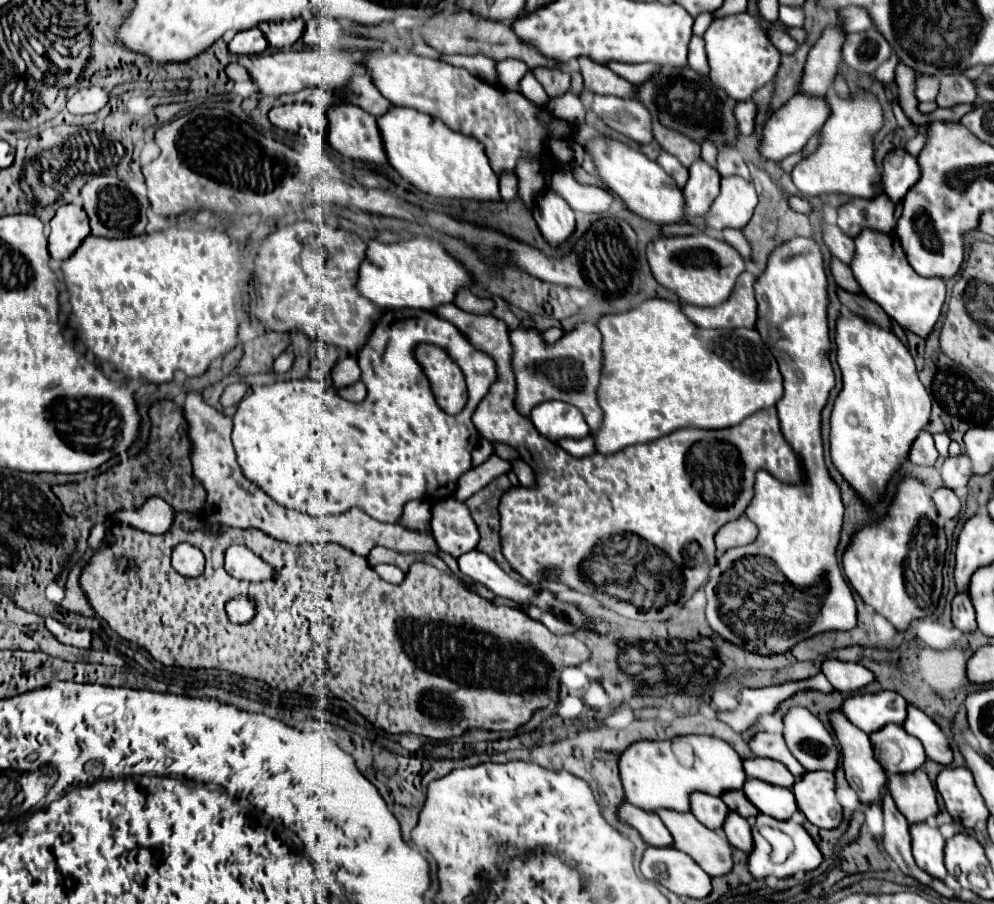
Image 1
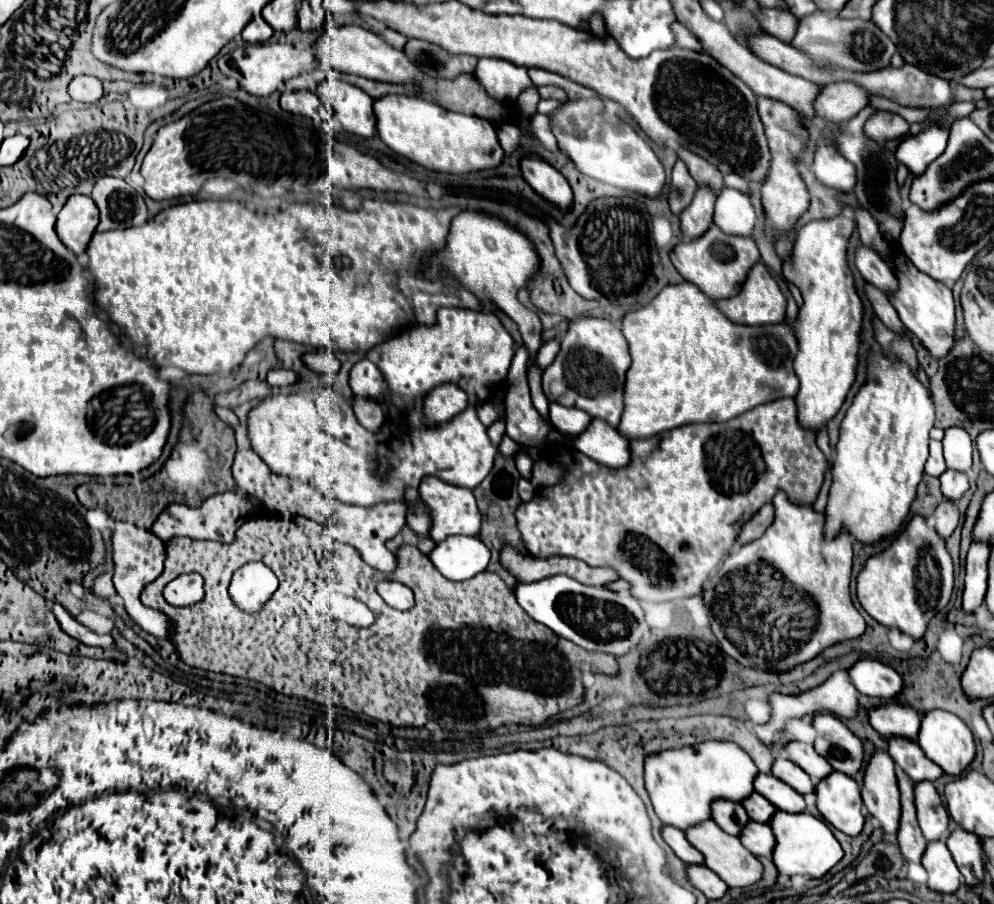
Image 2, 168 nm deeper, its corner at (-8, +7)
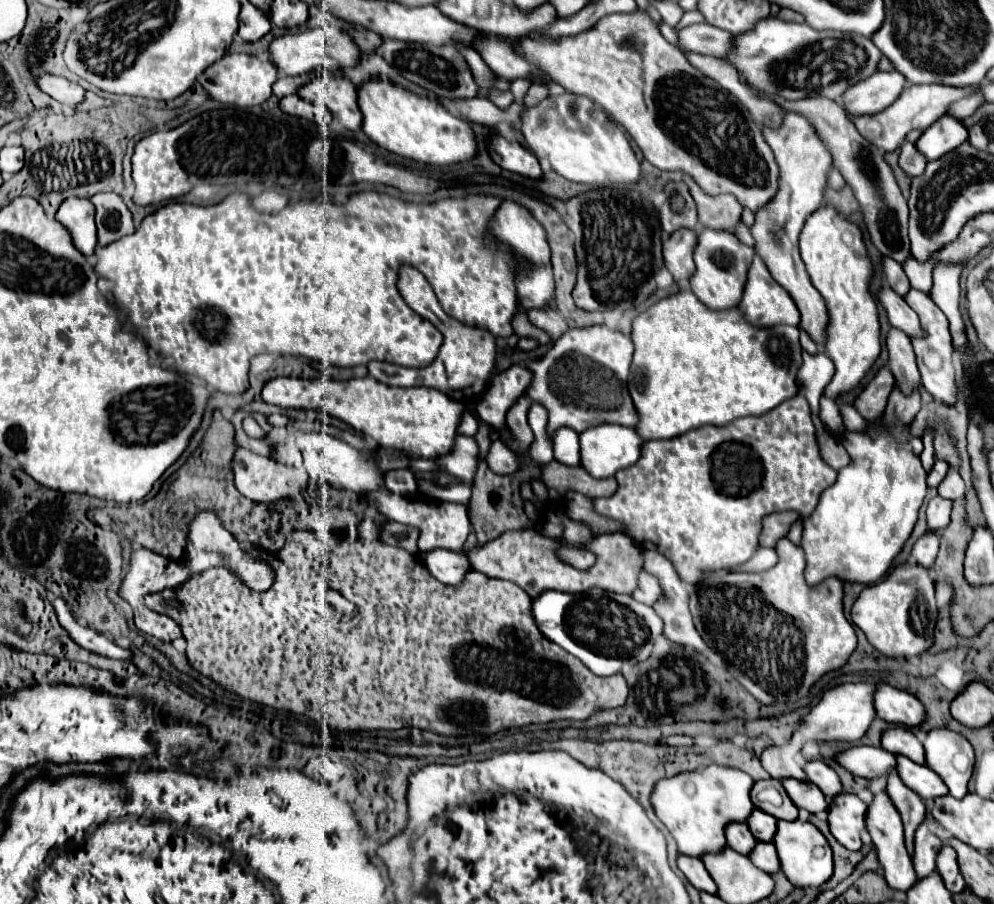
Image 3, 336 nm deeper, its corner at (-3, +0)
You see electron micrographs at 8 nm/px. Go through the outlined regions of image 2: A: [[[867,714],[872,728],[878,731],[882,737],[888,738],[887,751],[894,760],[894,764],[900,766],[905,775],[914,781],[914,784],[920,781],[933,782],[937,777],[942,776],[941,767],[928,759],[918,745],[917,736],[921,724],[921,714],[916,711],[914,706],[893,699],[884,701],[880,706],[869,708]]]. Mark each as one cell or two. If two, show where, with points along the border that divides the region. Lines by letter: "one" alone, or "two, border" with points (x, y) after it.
A: two, border (886, 737), (889, 735), (902, 735), (916, 740)

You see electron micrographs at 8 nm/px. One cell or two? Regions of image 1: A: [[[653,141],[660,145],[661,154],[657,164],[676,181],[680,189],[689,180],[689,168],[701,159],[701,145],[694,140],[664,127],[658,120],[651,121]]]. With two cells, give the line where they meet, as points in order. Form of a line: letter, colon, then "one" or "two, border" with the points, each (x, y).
A: two, border (661, 151), (671, 153), (688, 169)

